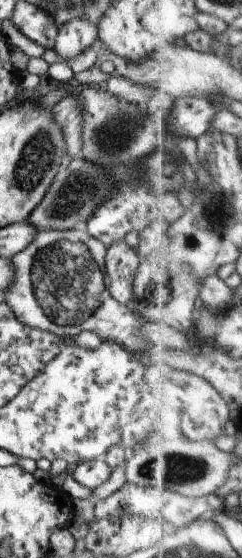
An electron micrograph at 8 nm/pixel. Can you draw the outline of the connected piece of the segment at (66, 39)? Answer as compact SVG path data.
M77 18L59 28L52 48L63 63L69 64L69 60L91 48L97 38L98 26L89 20Z

